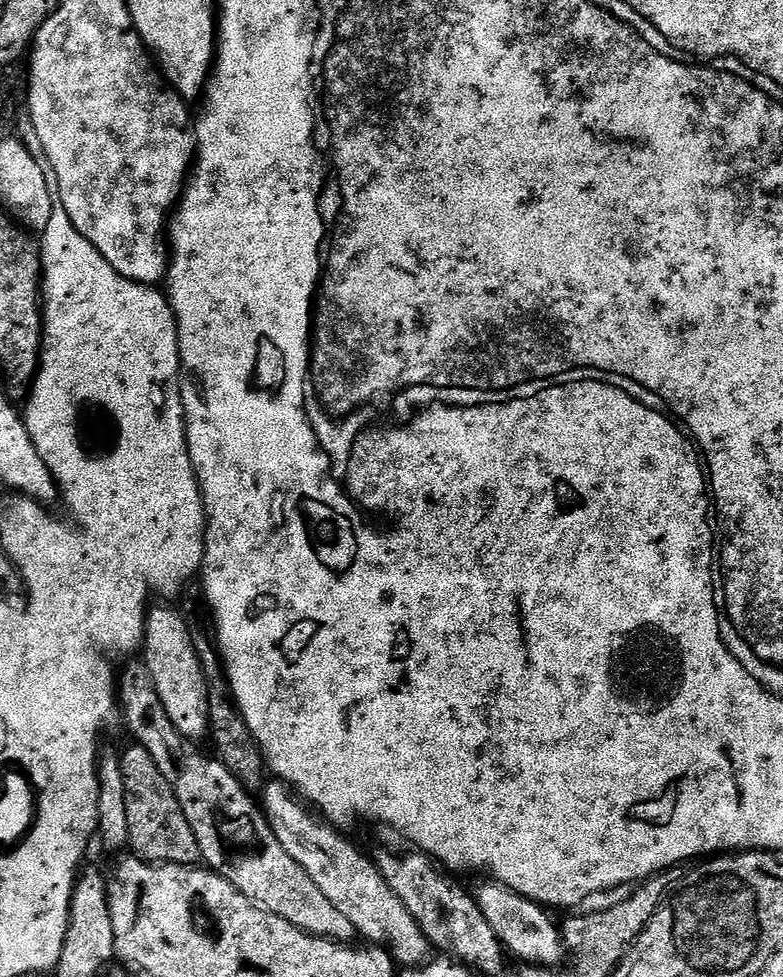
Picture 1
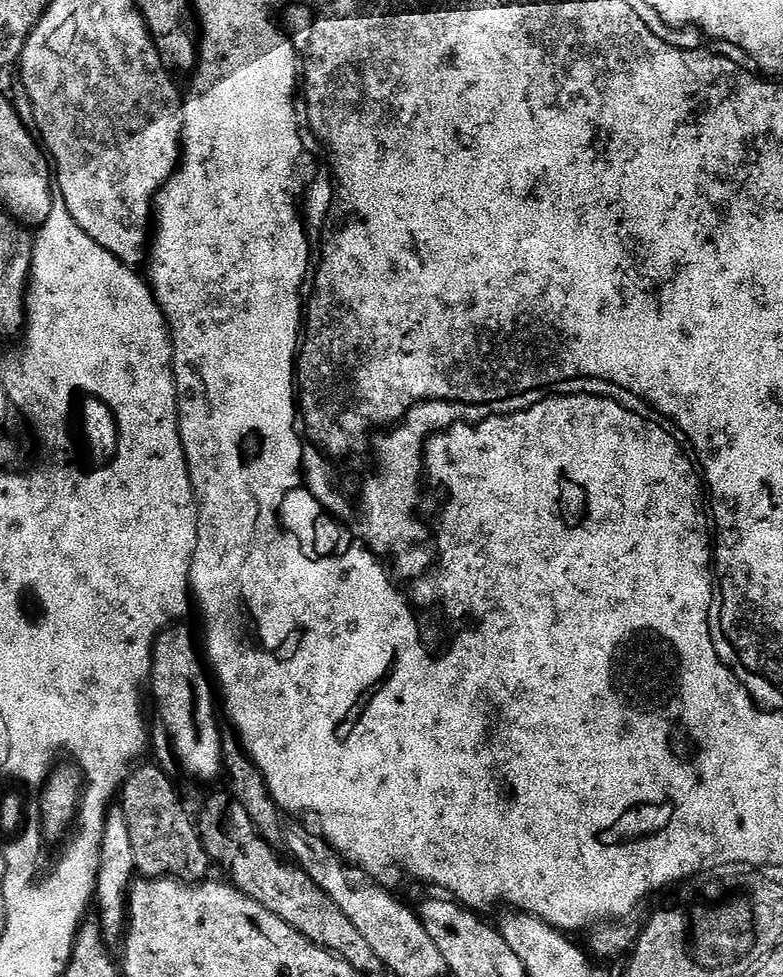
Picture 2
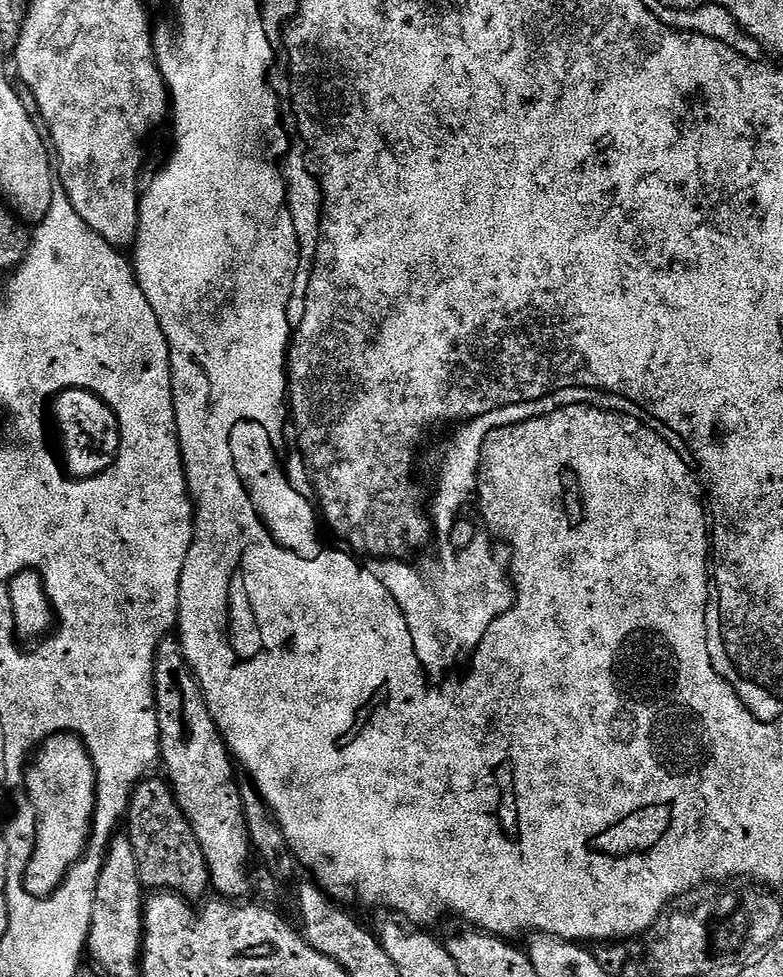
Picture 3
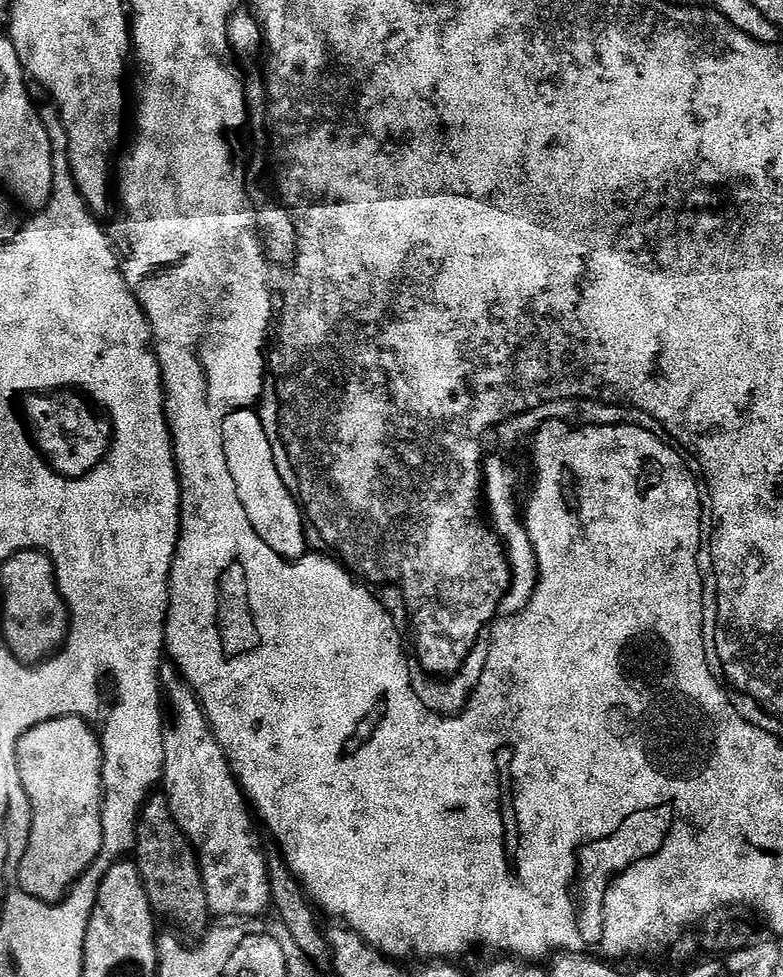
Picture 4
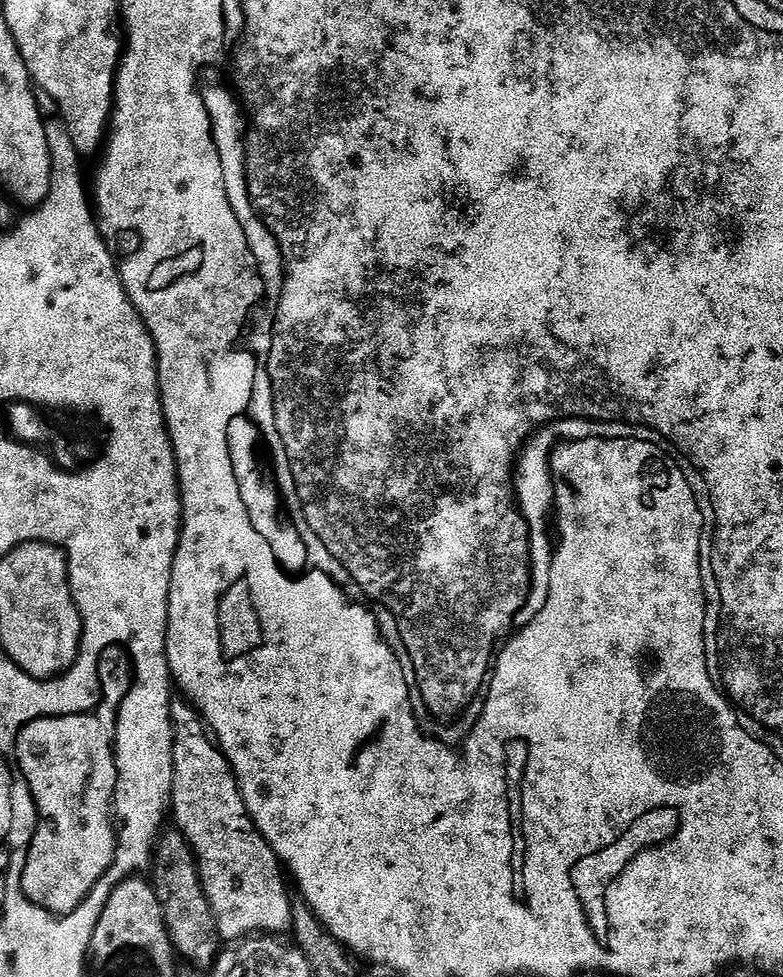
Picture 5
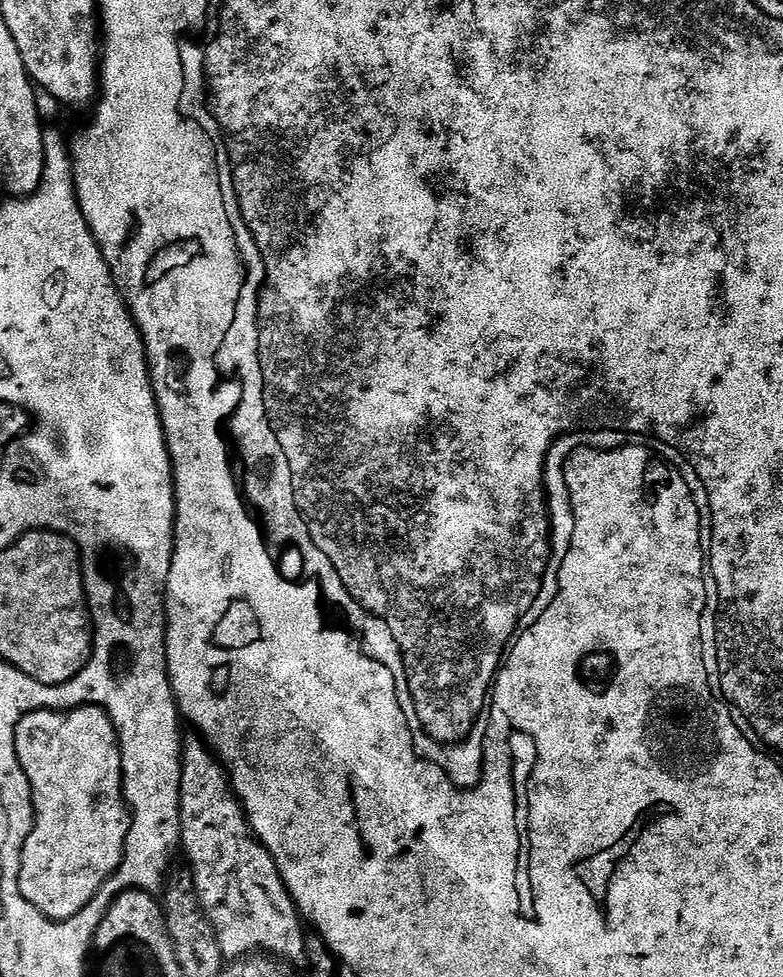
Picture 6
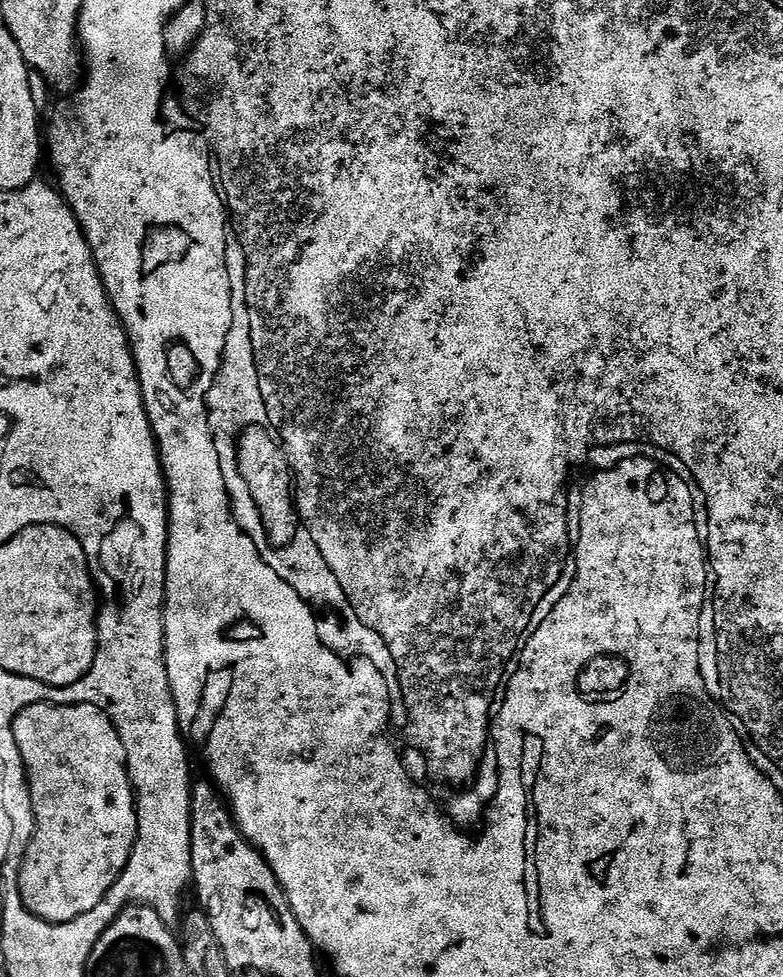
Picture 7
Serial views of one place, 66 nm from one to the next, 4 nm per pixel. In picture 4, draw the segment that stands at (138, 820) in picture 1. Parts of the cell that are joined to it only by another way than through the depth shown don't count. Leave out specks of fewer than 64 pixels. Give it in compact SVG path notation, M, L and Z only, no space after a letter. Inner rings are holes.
M163 794L149 796L144 811L140 813L140 822L136 830L134 863L140 872L153 912L163 919L165 916L166 919L173 920L181 928L179 929L181 933L189 932L190 935L199 937L209 931L210 913L200 873L200 860L186 834L182 834L178 822L174 822L174 814L168 805L168 798Z

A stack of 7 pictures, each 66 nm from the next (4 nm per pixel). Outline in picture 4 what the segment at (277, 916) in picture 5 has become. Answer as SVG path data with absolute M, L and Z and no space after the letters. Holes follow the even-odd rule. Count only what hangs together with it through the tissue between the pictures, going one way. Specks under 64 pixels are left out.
M172 666L161 667L160 686L162 704L166 709L164 718L164 779L163 795L168 798L168 805L174 814L174 822L186 834L192 843L192 849L200 860L200 873L208 899L208 910L213 917L236 916L232 918L260 918L264 911L272 908L270 878L268 877L268 858L265 849L260 849L260 840L256 837L257 825L245 797L244 790L236 781L232 767L228 765L228 756L216 741L211 726L204 713L204 708L196 699L196 691L179 671Z

